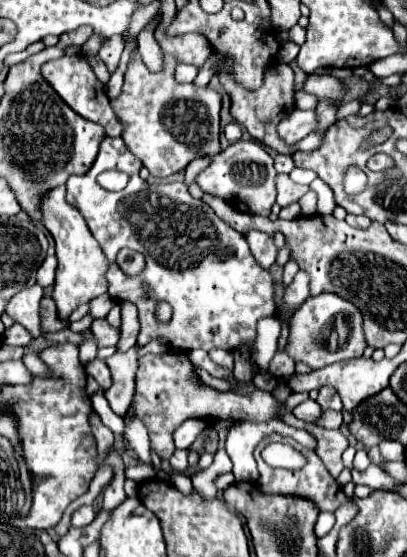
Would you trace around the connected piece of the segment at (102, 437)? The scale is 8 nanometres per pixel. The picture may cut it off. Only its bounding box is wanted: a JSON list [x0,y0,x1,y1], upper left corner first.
[91,410,113,466]

